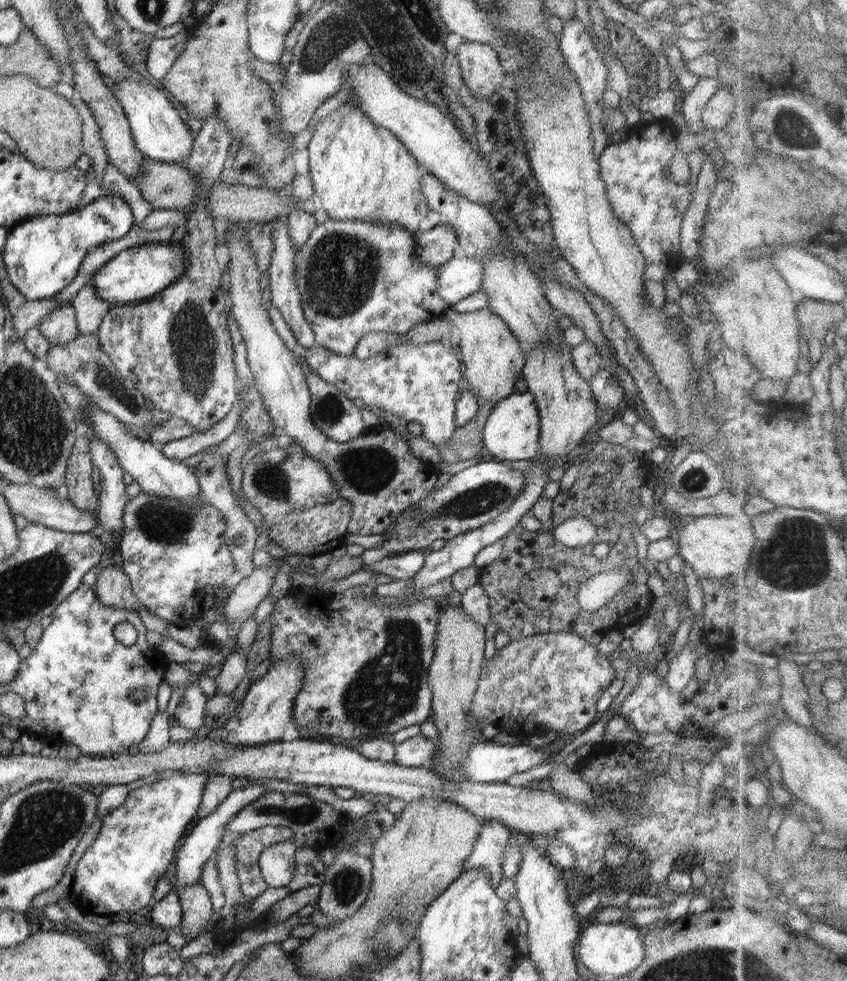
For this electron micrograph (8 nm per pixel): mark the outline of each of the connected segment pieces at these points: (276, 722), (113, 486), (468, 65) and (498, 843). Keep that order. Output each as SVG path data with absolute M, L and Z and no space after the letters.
M298 657L284 659L271 666L268 672L252 683L248 694L241 700L240 708L236 710L234 718L227 718L224 728L211 730L207 737L215 742L229 742L229 744L245 744L245 746L260 746L269 742L282 741L286 729L293 719L293 700L299 694L304 684L304 667Z
M91 428L85 435L89 436L92 463L100 473L100 508L97 514L99 527L113 538L121 540L124 533L122 517L129 499L122 478L124 469L110 447Z
M464 41L456 49L461 77L473 96L490 96L506 84L506 72L493 46Z
M480 819L481 829L474 843L470 856L463 864L465 870L479 868L485 870L492 880L491 885L495 889L503 879L502 853L512 842L511 829L503 822L494 819Z

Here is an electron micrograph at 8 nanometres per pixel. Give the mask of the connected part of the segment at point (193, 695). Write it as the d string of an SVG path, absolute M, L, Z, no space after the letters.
M186 683L184 687L185 692L172 718L179 726L197 731L209 718L205 708L209 697L204 695L198 683Z

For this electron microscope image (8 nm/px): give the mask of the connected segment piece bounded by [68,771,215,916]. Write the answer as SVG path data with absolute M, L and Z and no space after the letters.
M174 771L168 778L129 792L124 805L103 816L98 837L76 864L68 895L71 902L83 914L102 916L152 905L156 883L168 870L186 826L196 819L204 787L214 775L208 771Z

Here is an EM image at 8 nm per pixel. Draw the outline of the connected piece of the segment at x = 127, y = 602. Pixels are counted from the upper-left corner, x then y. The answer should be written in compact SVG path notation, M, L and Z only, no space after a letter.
M110 565L98 572L94 590L98 600L106 606L138 611L141 605L121 567Z

